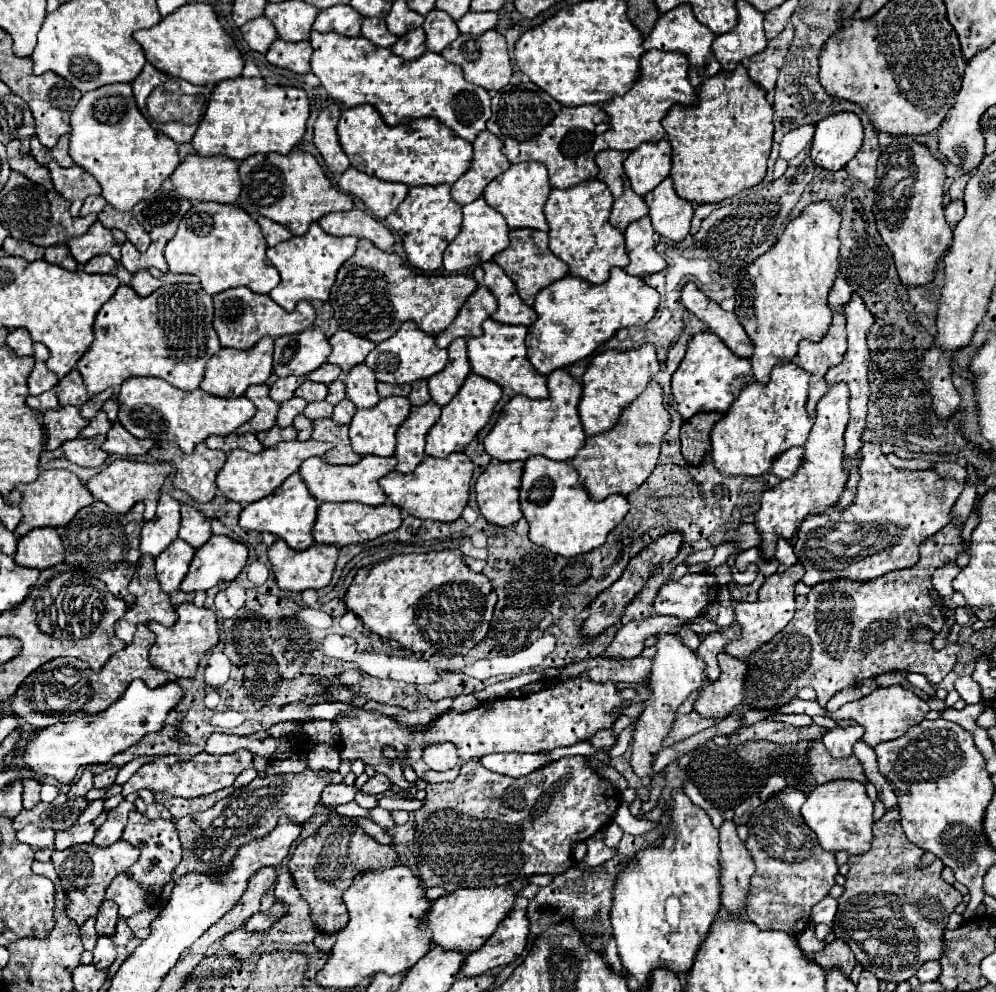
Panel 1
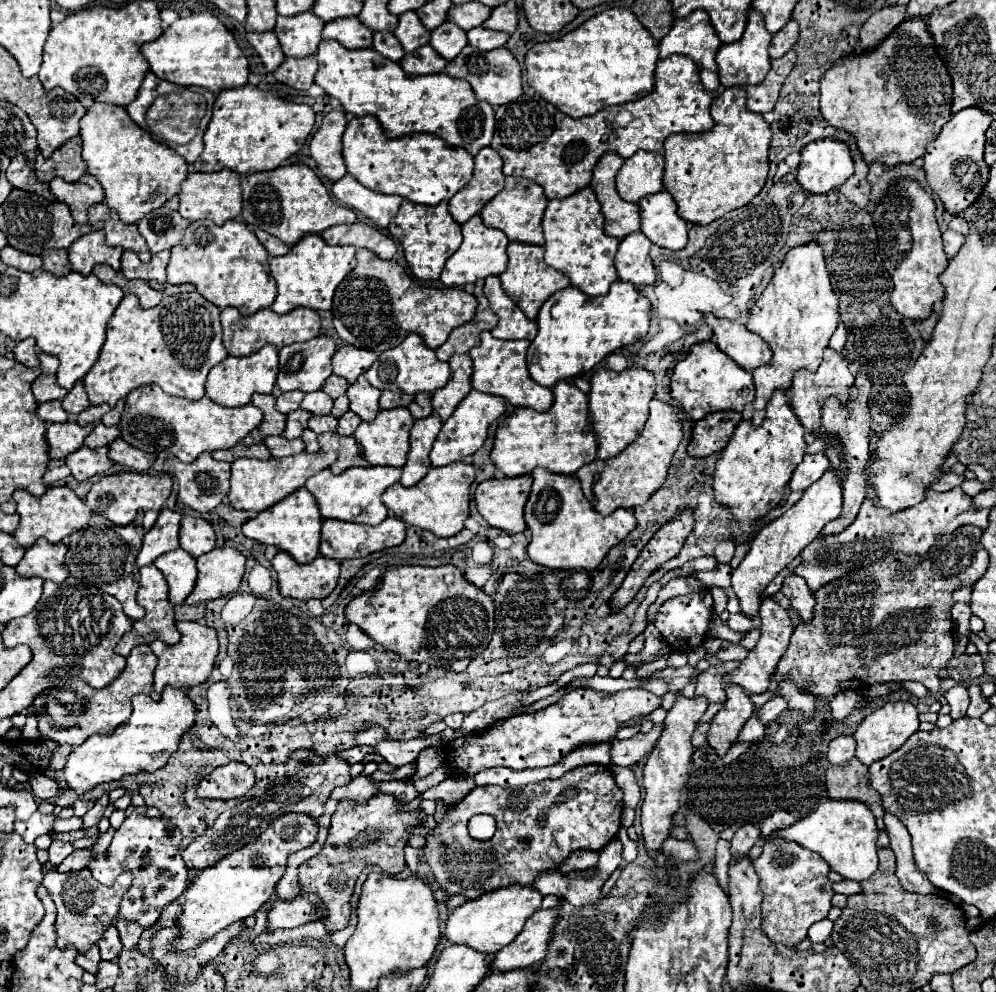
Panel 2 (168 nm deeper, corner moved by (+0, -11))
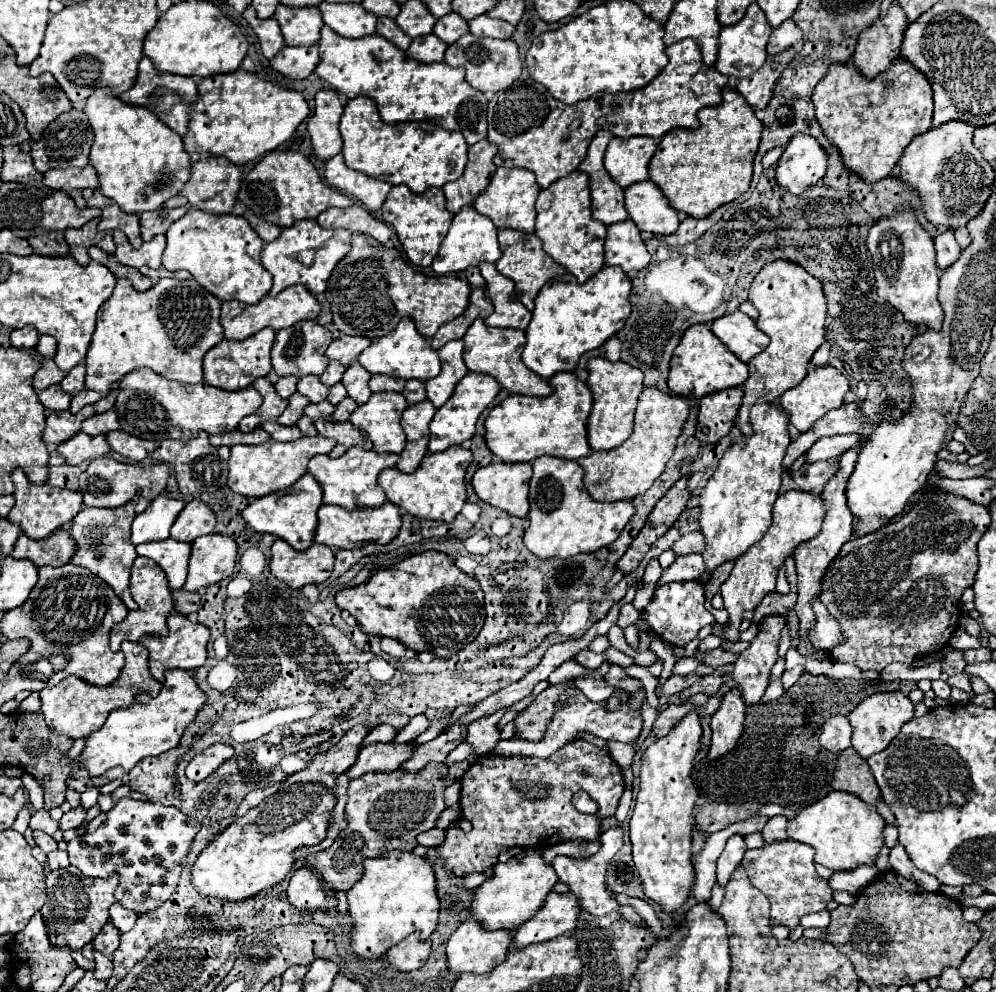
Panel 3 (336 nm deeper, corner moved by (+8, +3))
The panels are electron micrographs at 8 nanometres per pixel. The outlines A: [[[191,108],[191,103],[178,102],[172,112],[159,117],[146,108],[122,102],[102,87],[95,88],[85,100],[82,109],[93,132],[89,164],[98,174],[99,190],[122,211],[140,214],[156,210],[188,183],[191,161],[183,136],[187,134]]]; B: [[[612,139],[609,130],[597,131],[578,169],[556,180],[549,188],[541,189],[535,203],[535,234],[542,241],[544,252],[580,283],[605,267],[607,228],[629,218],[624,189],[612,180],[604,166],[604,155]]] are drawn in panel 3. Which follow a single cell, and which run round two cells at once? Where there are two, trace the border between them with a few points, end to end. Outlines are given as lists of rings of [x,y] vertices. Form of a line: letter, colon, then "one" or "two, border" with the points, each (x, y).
A: two, border (160, 117), (162, 121), (182, 137)
B: two, border (578, 169), (588, 176), (591, 215), (608, 226)

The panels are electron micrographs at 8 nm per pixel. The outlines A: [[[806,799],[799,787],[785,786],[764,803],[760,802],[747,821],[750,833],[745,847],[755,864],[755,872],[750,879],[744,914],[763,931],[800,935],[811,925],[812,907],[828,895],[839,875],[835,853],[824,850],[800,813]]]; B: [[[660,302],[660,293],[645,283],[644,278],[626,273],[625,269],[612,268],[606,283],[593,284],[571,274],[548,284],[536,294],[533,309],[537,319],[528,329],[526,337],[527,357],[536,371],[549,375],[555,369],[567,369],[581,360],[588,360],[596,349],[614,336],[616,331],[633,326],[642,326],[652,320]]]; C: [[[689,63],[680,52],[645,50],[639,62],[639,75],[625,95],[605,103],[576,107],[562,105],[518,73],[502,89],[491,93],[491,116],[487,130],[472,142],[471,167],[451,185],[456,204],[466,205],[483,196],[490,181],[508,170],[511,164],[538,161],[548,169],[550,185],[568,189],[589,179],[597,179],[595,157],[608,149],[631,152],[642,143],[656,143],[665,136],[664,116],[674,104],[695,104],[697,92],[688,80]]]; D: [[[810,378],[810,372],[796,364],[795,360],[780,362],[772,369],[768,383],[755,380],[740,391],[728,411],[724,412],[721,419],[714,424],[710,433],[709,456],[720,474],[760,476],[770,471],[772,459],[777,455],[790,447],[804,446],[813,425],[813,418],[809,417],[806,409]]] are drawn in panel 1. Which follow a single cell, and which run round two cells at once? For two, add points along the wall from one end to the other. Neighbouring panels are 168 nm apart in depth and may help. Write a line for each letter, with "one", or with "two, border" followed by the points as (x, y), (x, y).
A: one
B: one
C: two, border (486, 130), (489, 130), (502, 143), (503, 154), (510, 164)
D: one

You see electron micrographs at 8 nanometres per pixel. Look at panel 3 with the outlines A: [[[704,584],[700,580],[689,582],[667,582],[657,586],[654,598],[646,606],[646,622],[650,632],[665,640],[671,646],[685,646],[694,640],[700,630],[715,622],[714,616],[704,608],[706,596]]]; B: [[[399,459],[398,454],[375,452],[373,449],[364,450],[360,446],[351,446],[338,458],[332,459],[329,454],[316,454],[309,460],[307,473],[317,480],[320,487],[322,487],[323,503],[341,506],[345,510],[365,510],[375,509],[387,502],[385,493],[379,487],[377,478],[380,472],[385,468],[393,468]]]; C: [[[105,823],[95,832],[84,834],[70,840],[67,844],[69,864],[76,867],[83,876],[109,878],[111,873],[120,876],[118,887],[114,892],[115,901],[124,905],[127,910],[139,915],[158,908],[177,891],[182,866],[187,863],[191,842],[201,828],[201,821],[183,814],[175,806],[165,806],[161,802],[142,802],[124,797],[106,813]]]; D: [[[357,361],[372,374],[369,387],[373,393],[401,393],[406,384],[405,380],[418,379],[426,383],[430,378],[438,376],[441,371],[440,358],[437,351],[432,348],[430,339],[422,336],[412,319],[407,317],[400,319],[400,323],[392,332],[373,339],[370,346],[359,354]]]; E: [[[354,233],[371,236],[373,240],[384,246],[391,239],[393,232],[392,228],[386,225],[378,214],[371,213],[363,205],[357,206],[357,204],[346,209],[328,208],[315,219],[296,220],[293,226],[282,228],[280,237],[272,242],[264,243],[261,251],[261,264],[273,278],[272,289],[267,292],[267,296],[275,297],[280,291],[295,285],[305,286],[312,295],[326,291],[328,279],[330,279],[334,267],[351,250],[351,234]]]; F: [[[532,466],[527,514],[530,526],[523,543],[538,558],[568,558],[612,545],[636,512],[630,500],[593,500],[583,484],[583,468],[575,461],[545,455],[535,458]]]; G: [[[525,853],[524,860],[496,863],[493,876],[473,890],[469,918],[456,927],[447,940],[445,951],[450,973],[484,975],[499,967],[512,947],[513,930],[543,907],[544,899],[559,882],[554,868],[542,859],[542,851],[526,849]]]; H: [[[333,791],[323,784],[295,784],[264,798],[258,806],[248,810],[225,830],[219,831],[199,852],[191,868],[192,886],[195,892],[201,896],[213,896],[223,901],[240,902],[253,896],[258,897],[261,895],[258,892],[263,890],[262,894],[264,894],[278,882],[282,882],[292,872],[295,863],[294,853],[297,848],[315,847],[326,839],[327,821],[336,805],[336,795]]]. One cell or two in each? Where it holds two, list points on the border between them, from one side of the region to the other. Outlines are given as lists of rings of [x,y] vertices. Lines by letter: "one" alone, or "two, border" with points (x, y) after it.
A: one
B: one
C: one
D: two, border (372, 375), (385, 374), (401, 377), (404, 380)
E: two, border (315, 218), (324, 228), (343, 228), (351, 233)
F: one
G: two, border (469, 918), (472, 918), (486, 930), (505, 929), (512, 931)
H: one

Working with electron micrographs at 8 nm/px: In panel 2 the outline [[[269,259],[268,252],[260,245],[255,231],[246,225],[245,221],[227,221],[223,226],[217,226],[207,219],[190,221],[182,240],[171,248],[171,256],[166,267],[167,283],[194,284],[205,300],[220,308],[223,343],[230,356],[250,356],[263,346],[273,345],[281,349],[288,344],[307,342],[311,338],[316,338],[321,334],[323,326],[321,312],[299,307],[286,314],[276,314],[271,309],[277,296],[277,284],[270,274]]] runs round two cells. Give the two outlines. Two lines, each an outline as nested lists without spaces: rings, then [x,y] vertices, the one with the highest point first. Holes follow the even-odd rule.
[[[190,221],[185,234],[171,248],[166,267],[167,283],[180,285],[189,282],[208,302],[223,308],[237,308],[242,316],[272,306],[277,296],[277,284],[270,274],[269,255],[260,245],[255,231],[245,221],[227,221],[223,226],[214,222]]]
[[[271,307],[258,310],[250,316],[242,316],[237,308],[221,310],[221,325],[223,328],[223,343],[230,356],[250,356],[263,346],[273,345],[281,349],[288,344],[307,342],[321,334],[323,326],[322,314],[312,308],[299,307],[286,314],[276,314]]]

